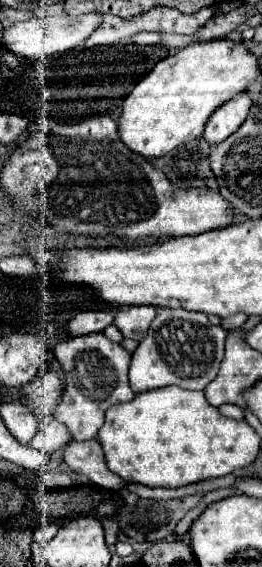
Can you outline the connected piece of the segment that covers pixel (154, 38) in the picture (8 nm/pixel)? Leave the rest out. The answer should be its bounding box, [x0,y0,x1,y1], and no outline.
[132,32,162,45]

